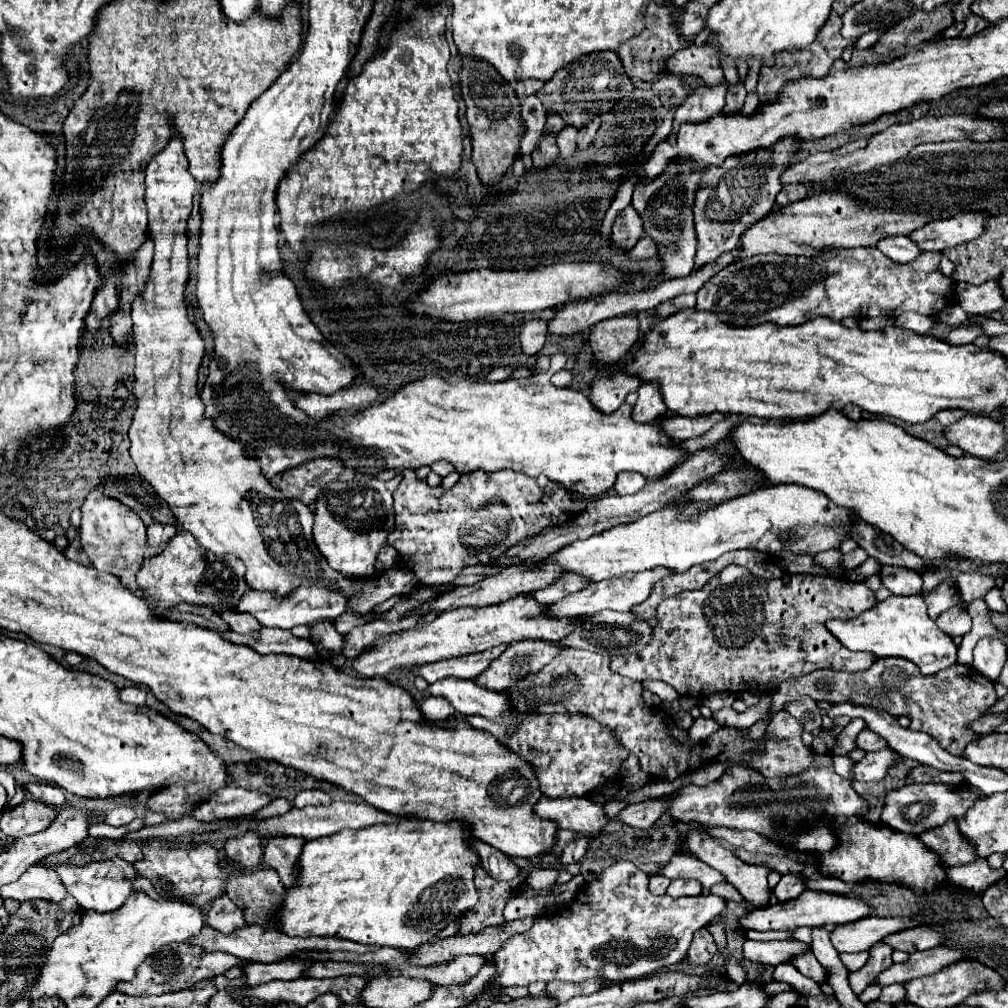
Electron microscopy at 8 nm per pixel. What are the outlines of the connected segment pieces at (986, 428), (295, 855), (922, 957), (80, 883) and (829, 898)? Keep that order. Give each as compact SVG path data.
M967 413L955 425L945 429L945 437L953 445L959 445L965 453L987 461L1007 445L1003 425L987 415Z
M271 837L265 845L263 859L279 873L287 889L297 885L295 881L299 877L299 857L303 845L305 843L301 837Z
M943 945L927 949L927 951L917 951L917 953L911 953L911 957L905 963L899 963L899 965L893 963L889 969L885 969L879 975L877 985L887 987L893 983L905 983L917 977L933 975L941 971L943 967L959 963L959 961L963 961L963 955L959 953L959 949L943 949Z
M107 859L107 861L95 861L87 865L59 865L57 869L59 879L63 881L67 893L71 893L81 909L93 909L99 913L109 913L125 905L125 899L135 891L133 881L139 877L135 873L135 865L127 863L123 859Z
M807 889L799 897L795 897L795 901L783 901L777 905L767 905L767 909L755 909L755 911L747 913L741 919L741 927L743 929L759 929L759 931L767 931L767 929L789 931L789 929L799 927L799 925L807 925L807 927L831 925L831 923L833 925L845 925L845 923L859 921L867 915L871 915L871 909L867 909L867 905L863 905L863 901L859 901L857 897Z

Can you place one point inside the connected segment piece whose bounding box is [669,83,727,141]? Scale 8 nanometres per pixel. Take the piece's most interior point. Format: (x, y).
(704, 103)

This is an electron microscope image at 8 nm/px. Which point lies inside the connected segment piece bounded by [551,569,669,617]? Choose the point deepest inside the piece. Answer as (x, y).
(621, 593)

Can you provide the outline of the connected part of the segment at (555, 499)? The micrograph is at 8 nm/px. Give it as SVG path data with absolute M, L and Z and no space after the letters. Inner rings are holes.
M405 469L405 477L395 489L393 499L395 531L389 535L389 545L397 549L405 563L413 563L413 573L423 587L435 589L443 585L451 589L449 583L469 563L489 563L501 557L501 553L507 553L513 545L573 515L573 493L563 485L547 477L533 479L513 471L463 473L449 491L443 491L441 487L429 487L425 481L419 481L413 469ZM543 509L551 509L549 521L543 519ZM469 537L489 537L489 541L477 547L477 559L473 561L463 559L469 557Z

